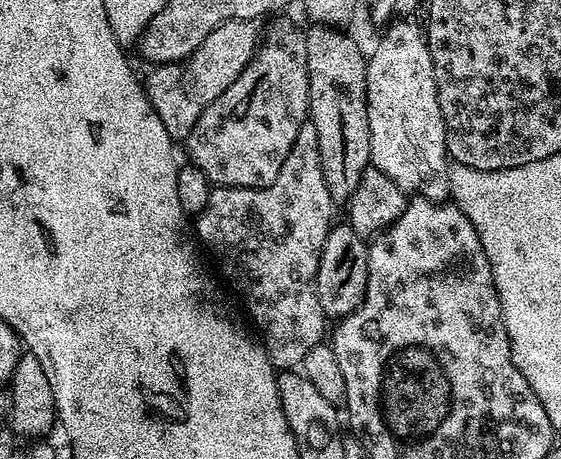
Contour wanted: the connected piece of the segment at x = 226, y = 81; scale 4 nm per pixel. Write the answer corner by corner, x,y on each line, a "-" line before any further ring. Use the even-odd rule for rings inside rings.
255,21
250,22
227,22
222,24
218,28
214,28
214,32
210,32
210,36
206,36
206,40
202,40
202,44
198,44
198,48
194,48
194,52
190,52
188,58
184,58
180,62
165,62
163,64
157,65
155,68
149,69
152,70
148,74
148,82
146,78
146,93
150,104
154,108
154,112
158,112
158,116
162,120
162,124
166,128
168,135
174,140
184,140
187,139
188,134
194,128
194,124
198,120
198,116
202,116
202,112
210,104
214,104
214,100
218,100
218,96
222,96
222,92
226,92
226,88
230,88
230,84
234,84
234,80
238,80
238,76
245,70
248,66
248,61
256,54
258,49
258,34
256,38
256,26

